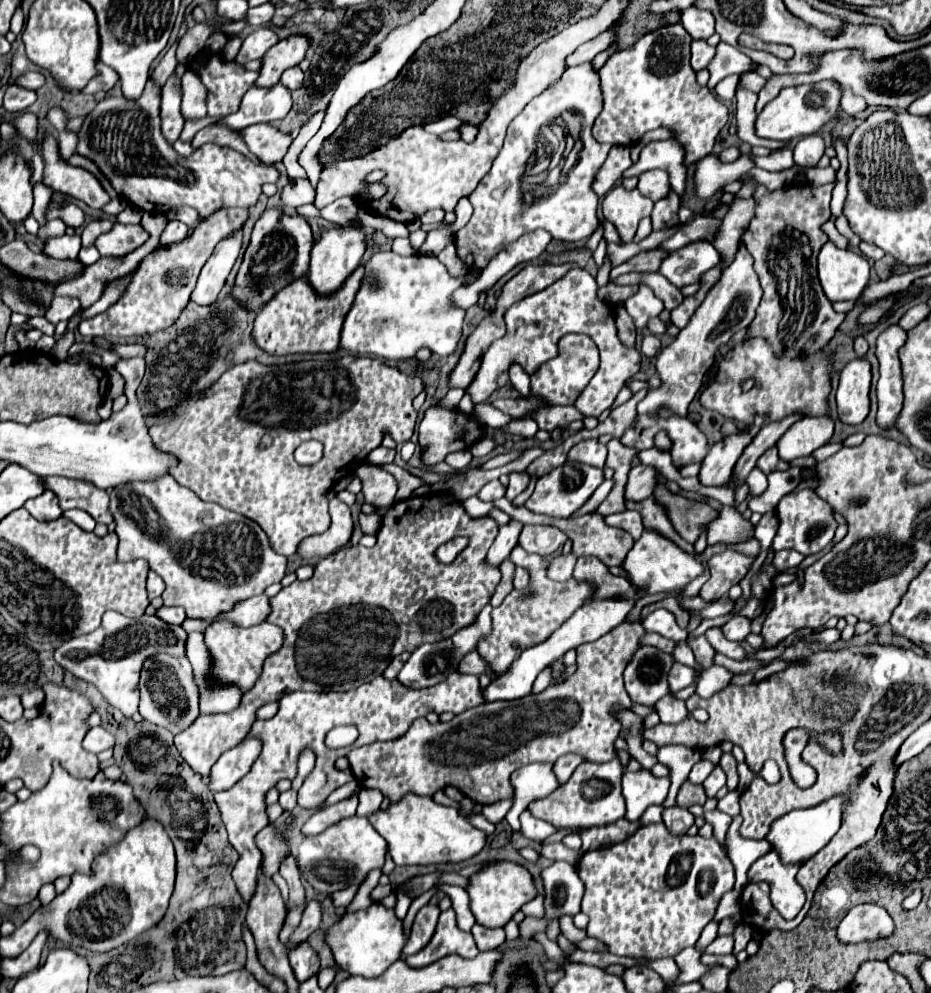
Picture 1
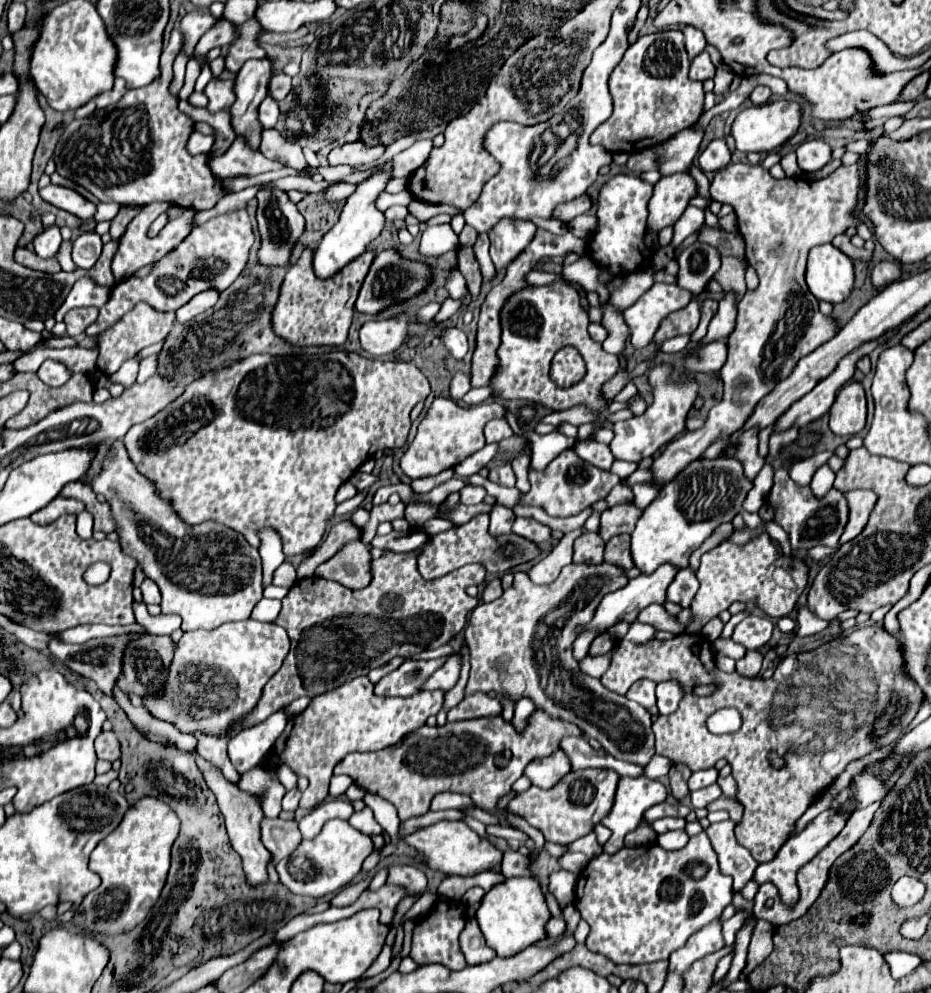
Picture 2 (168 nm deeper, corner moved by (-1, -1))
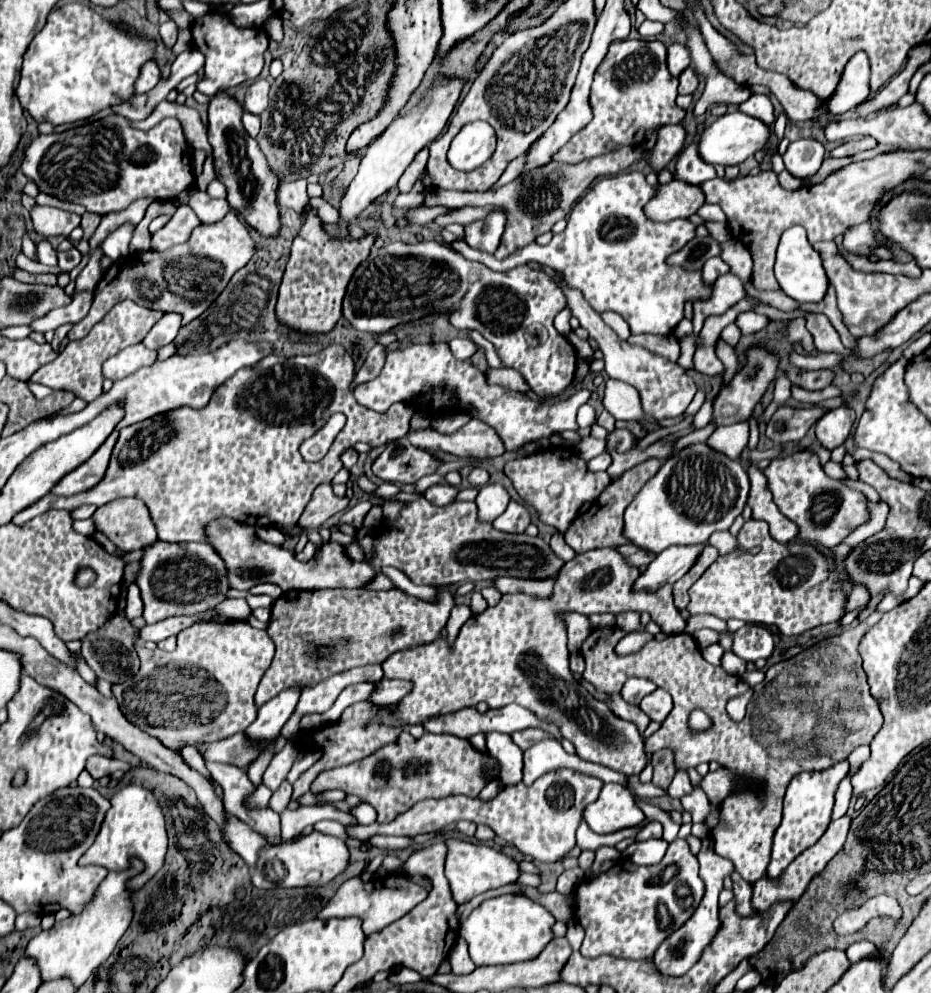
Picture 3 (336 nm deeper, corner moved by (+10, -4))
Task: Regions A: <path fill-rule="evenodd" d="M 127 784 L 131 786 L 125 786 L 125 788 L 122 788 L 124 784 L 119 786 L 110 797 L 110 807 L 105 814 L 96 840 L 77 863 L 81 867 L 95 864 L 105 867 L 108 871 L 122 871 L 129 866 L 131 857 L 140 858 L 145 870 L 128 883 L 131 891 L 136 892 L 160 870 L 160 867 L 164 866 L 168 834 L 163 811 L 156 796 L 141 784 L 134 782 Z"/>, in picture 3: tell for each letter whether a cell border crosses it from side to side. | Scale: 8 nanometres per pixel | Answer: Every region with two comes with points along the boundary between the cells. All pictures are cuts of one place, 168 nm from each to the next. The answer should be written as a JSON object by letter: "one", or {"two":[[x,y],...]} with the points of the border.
{"A":"one"}

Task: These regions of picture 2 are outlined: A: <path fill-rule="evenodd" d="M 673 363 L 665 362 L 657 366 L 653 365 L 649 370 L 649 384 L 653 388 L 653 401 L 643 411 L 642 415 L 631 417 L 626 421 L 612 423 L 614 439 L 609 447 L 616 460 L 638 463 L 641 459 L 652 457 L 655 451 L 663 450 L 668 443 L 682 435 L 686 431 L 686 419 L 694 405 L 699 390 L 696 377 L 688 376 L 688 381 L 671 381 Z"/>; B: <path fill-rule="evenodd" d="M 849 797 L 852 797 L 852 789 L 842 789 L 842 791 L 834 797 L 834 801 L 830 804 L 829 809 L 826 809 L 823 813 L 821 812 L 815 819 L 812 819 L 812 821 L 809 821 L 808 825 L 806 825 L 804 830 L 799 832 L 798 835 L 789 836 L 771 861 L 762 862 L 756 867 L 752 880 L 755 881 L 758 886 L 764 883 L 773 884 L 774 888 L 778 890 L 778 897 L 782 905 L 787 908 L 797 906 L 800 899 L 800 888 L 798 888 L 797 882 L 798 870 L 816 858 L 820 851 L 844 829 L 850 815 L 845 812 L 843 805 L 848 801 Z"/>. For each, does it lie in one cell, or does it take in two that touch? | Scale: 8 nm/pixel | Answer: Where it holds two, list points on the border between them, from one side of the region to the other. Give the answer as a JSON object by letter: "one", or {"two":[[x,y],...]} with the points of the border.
{"A":"one","B":"one"}

